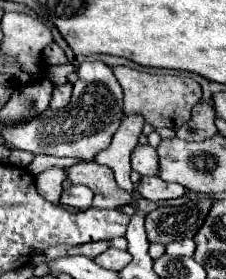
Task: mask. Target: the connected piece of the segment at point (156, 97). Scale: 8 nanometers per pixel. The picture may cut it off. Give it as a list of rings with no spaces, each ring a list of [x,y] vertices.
[[[114,67],[114,75],[124,89],[124,115],[142,115],[154,129],[182,127],[192,113],[192,107],[200,101],[202,89],[192,77],[182,75],[154,75],[132,67]]]

